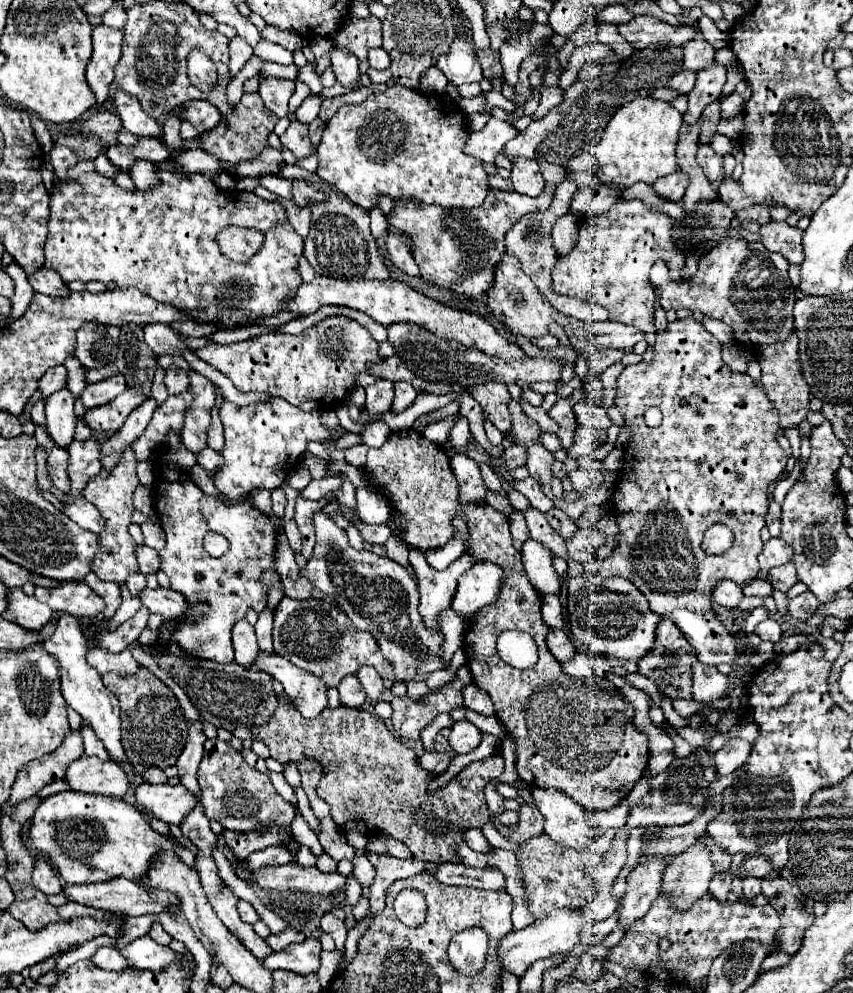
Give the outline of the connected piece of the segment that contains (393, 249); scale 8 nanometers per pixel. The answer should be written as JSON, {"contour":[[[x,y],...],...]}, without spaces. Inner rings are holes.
{"contour":[[[388,235],[388,255],[390,255],[390,261],[402,269],[404,273],[408,275],[420,275],[420,269],[410,253],[410,241],[402,235]]]}

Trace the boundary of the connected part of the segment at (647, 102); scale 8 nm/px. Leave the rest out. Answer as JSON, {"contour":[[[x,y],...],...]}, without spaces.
{"contour":[[[636,97],[632,103],[620,107],[604,129],[602,139],[595,146],[598,157],[596,177],[602,183],[616,183],[630,187],[638,181],[652,185],[656,179],[676,173],[676,139],[682,125],[682,115],[666,101],[654,101],[650,97]]]}

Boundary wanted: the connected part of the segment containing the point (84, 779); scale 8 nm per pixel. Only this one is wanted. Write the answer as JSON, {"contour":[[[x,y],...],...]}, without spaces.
{"contour":[[[88,755],[80,757],[68,767],[66,781],[74,791],[112,797],[124,797],[132,785],[118,763],[102,761],[98,757]]]}

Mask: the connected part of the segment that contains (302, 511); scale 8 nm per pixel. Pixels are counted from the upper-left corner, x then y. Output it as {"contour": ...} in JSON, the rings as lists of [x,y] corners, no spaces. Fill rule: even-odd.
{"contour":[[[332,493],[320,501],[310,501],[310,499],[304,499],[298,495],[296,499],[296,525],[300,529],[300,535],[302,535],[302,555],[306,559],[312,557],[312,549],[314,549],[314,543],[316,543],[316,537],[314,537],[314,513],[324,509],[328,503],[332,501]]]}

